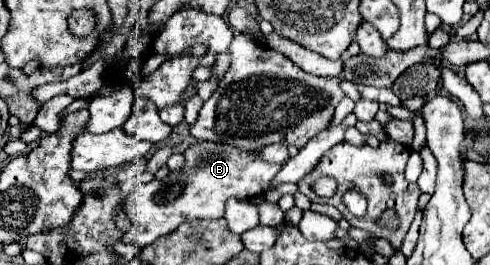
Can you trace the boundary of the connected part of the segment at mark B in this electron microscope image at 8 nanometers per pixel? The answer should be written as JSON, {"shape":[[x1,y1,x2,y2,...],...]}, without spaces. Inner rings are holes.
{"shape":[[197,142,185,150,185,168,181,172,169,174,163,182,151,180,137,192,129,194,125,210,131,220,131,228,121,236,121,242,145,248,187,220,221,218,229,198,251,200,263,196,271,188,271,180,279,170,279,164,267,164,255,152,229,144]]}

